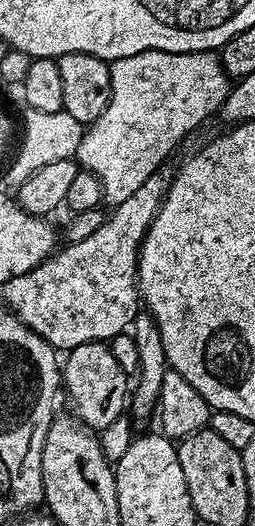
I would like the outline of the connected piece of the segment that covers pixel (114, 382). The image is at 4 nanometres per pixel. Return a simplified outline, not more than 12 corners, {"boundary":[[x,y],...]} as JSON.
{"boundary":[[105,343],[65,352],[69,410],[101,433],[128,407],[128,377]]}

